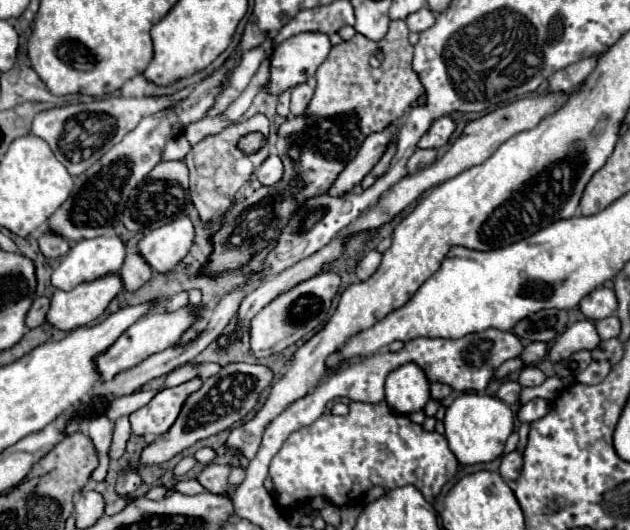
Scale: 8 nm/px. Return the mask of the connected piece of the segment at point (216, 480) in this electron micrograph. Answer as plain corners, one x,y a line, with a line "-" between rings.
208,464
200,476
198,482
210,492
210,494
224,494
228,490
228,474
232,466
220,466
220,464

